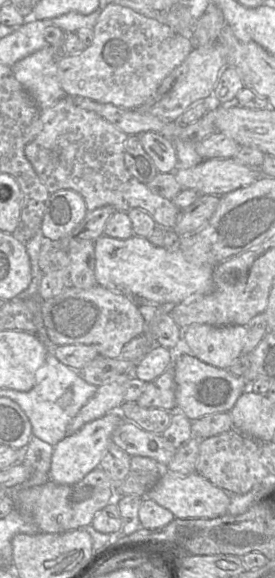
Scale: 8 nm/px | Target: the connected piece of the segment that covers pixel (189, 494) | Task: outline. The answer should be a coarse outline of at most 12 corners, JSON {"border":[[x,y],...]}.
{"border":[[166,469],[146,497],[180,519],[214,519],[231,501],[197,472]]}

